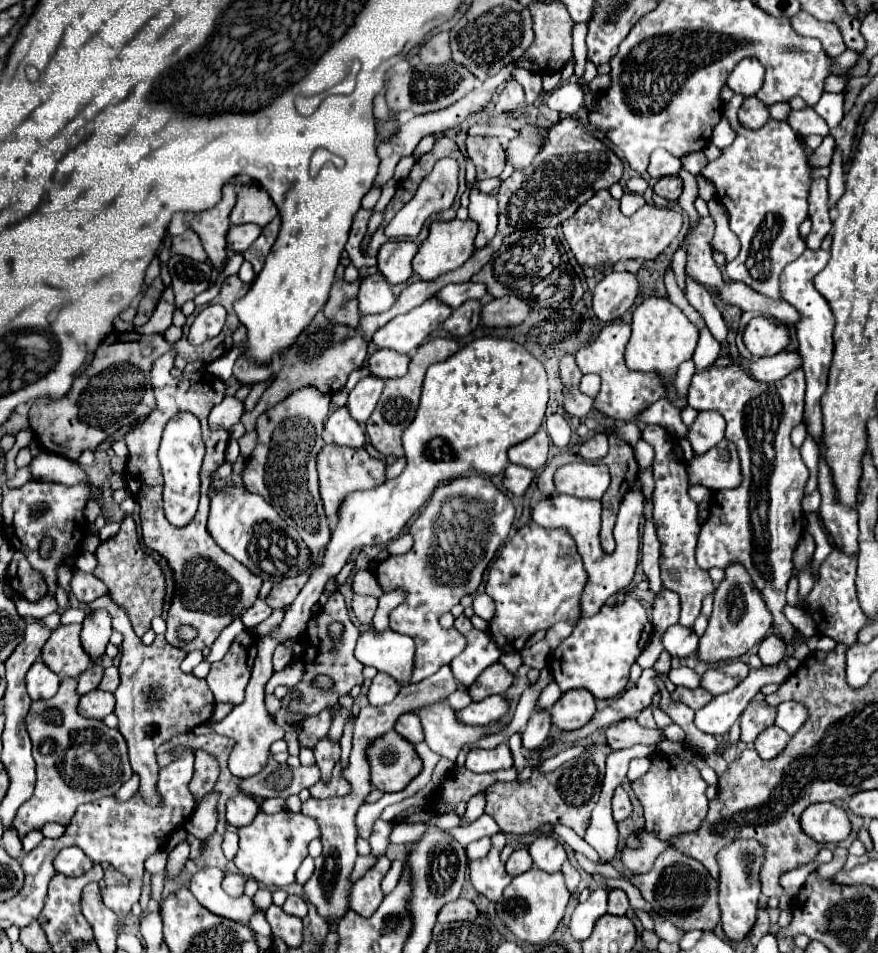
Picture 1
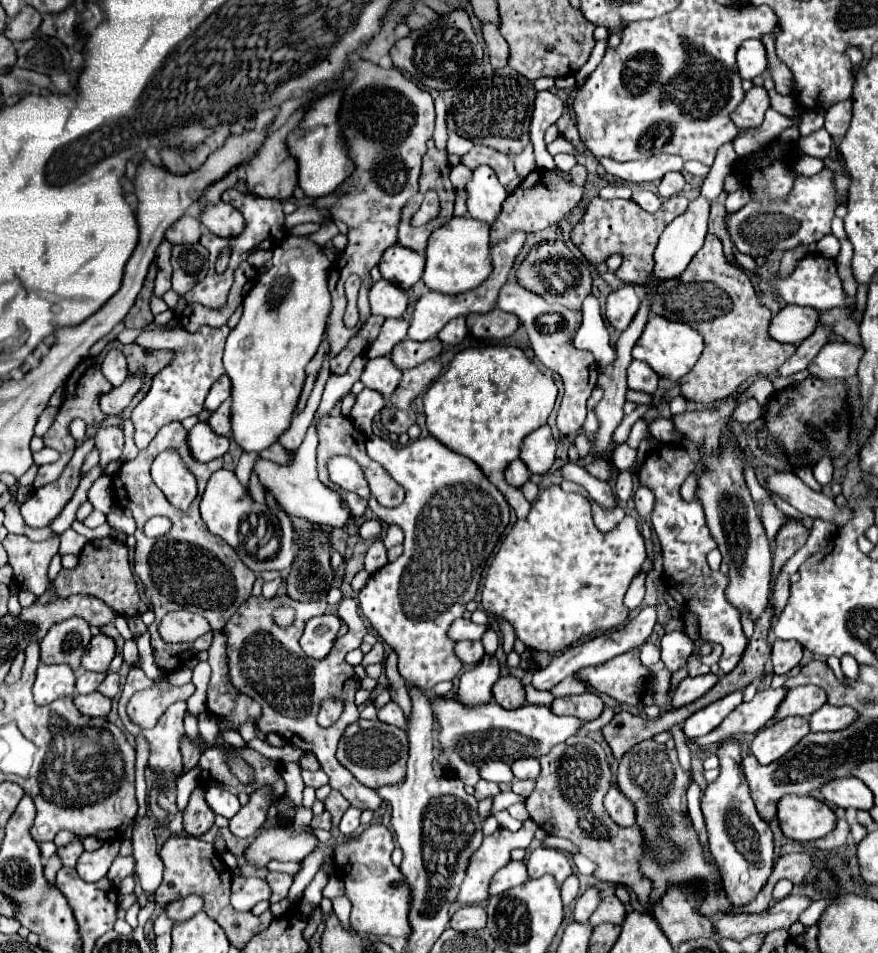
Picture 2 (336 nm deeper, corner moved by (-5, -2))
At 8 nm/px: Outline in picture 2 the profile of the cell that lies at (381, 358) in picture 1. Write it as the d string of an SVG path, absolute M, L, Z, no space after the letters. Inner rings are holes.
M403 339L399 341L393 351L391 351L391 361L395 363L397 369L411 369L421 365L423 361L429 361L433 357L437 357L443 349L443 343L439 339L429 339L429 341L411 341L411 339Z

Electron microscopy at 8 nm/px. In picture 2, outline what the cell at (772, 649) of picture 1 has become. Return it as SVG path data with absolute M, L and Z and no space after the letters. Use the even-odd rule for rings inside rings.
M777 639L771 649L771 659L773 659L773 671L777 675L789 673L795 665L799 665L803 657L803 647L797 641L781 641Z

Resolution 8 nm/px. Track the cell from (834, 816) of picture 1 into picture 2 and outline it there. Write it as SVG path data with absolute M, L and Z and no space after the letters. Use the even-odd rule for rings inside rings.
M787 795L777 805L777 821L785 837L795 841L815 841L835 829L835 813L815 797Z

